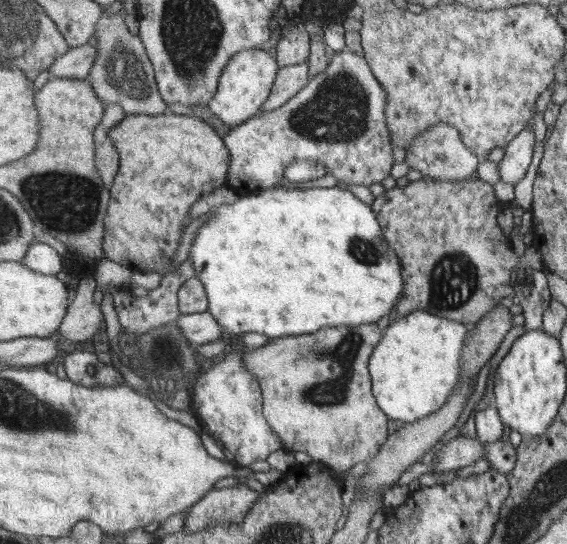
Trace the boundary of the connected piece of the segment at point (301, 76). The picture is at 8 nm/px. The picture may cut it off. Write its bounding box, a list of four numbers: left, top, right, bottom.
[261,60,310,112]

